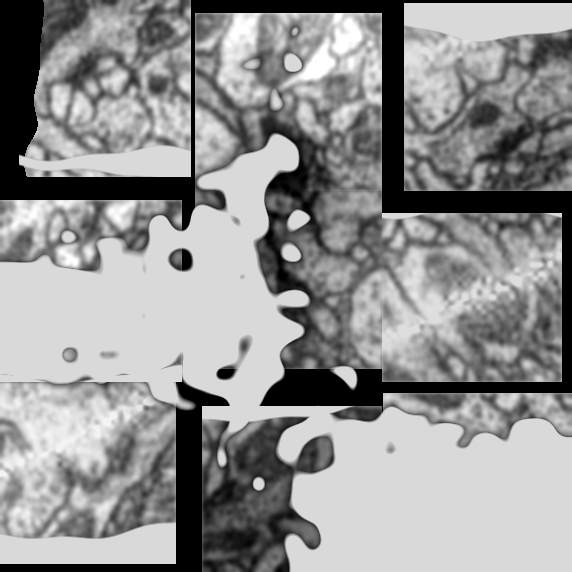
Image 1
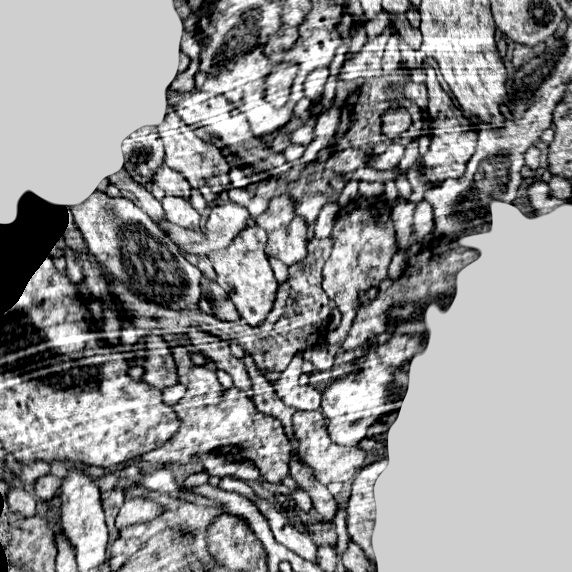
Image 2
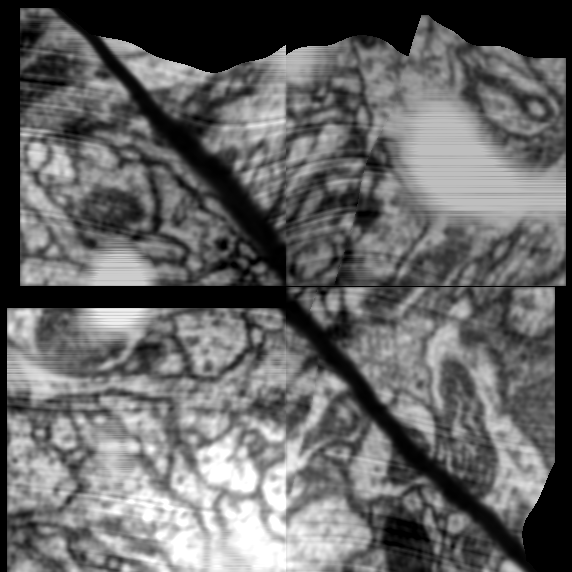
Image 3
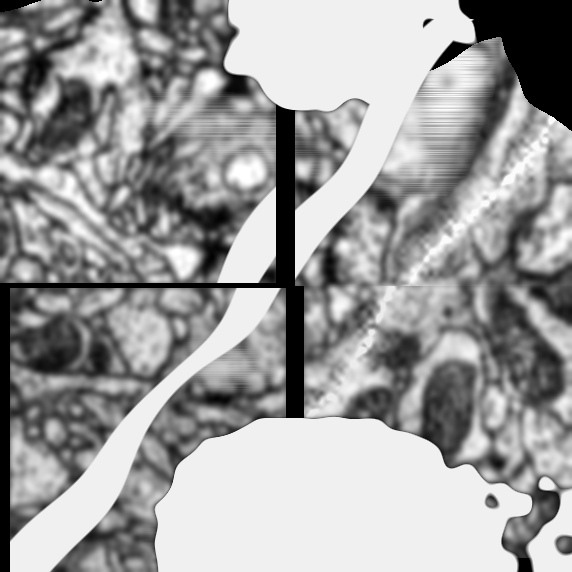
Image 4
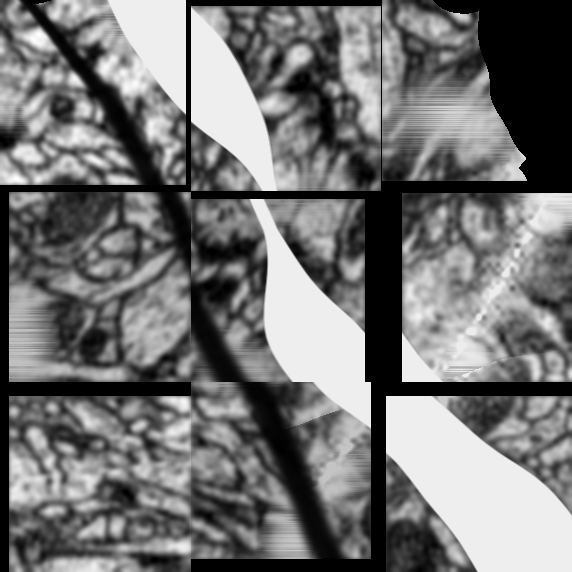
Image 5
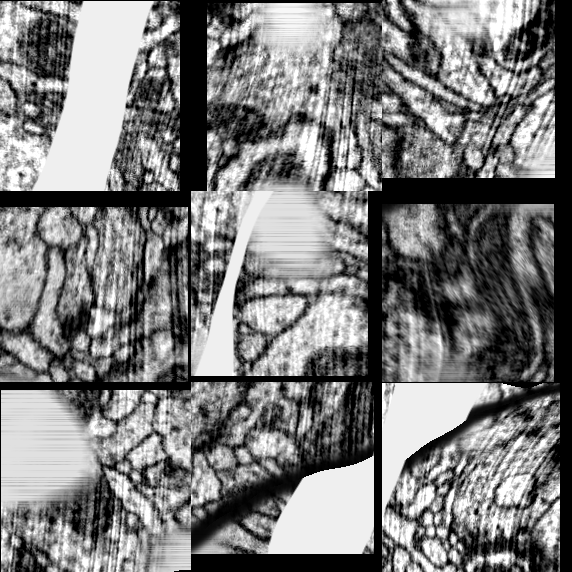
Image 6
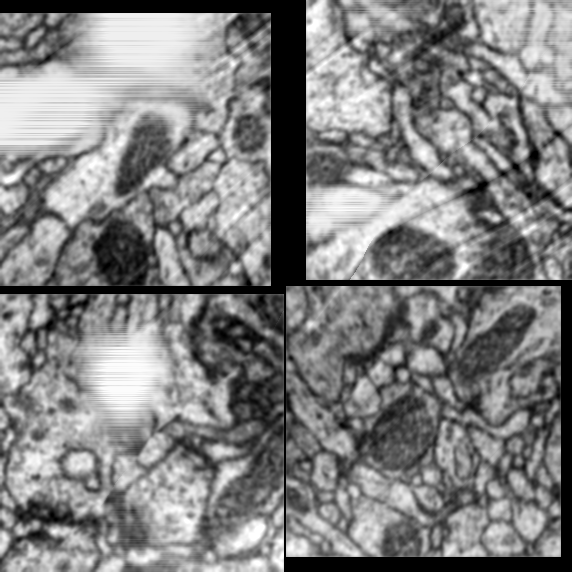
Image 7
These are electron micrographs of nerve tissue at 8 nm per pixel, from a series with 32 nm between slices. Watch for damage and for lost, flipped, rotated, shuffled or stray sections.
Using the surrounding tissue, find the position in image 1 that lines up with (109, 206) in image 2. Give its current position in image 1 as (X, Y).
(438, 263)

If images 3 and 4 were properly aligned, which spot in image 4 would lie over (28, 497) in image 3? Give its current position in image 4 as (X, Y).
(24, 493)

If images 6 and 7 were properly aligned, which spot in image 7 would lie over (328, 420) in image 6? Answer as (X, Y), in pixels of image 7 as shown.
(479, 340)

